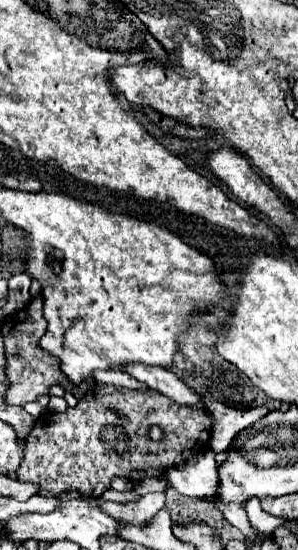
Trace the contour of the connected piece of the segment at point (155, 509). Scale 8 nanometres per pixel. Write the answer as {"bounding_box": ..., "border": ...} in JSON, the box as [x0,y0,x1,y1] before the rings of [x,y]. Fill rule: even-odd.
{"bounding_box":[97,493,165,525],"border":[[[147,493],[141,495],[137,501],[115,503],[107,499],[97,499],[97,505],[103,513],[117,517],[117,519],[133,519],[139,525],[147,525],[165,505],[165,493]]]}

